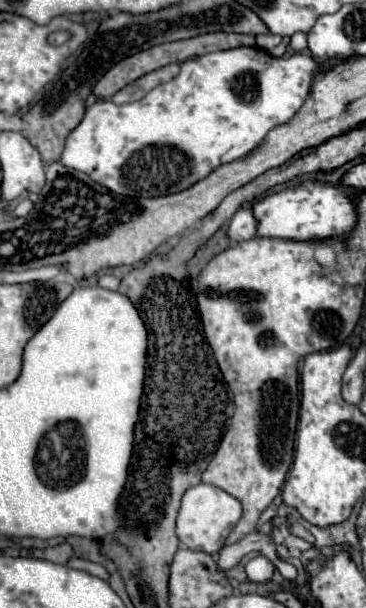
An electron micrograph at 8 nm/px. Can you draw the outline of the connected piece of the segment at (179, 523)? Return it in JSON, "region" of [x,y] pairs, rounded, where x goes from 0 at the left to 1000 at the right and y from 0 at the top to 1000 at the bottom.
{"region":[[[538,796],[516,803],[500,816],[495,839],[481,855],[481,878],[511,901],[582,911],[609,901],[626,872],[653,859],[653,852],[658,852],[658,826],[648,826],[648,819],[615,813],[615,806],[582,796]]]}

